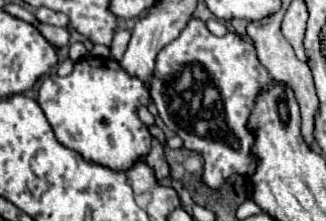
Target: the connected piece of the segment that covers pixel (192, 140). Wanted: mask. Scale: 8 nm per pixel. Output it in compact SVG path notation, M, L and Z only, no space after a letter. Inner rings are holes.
M192 18L182 30L182 34L176 40L172 40L168 46L164 46L162 52L158 54L150 96L164 124L182 138L184 148L190 152L198 152L202 156L204 160L202 182L208 188L218 190L234 174L250 176L250 172L254 172L254 164L258 164L252 152L254 132L250 132L248 120L250 120L250 112L254 110L254 100L258 98L258 92L266 92L268 86L270 86L270 76L266 68L262 68L254 52L254 46L250 42L242 40L234 32L228 32L226 36L218 38L206 28L204 22Z

